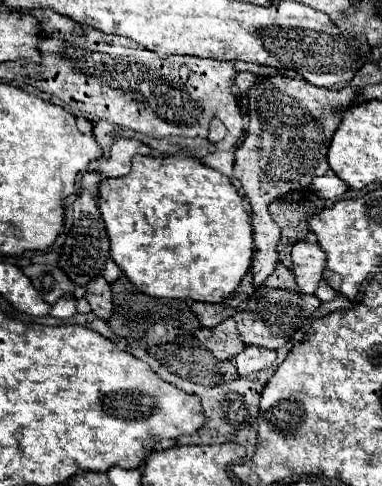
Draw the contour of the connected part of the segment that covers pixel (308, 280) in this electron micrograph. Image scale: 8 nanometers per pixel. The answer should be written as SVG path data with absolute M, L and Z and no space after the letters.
M298 241L292 247L292 273L302 291L306 293L316 291L322 279L324 265L326 265L326 255L316 243Z

